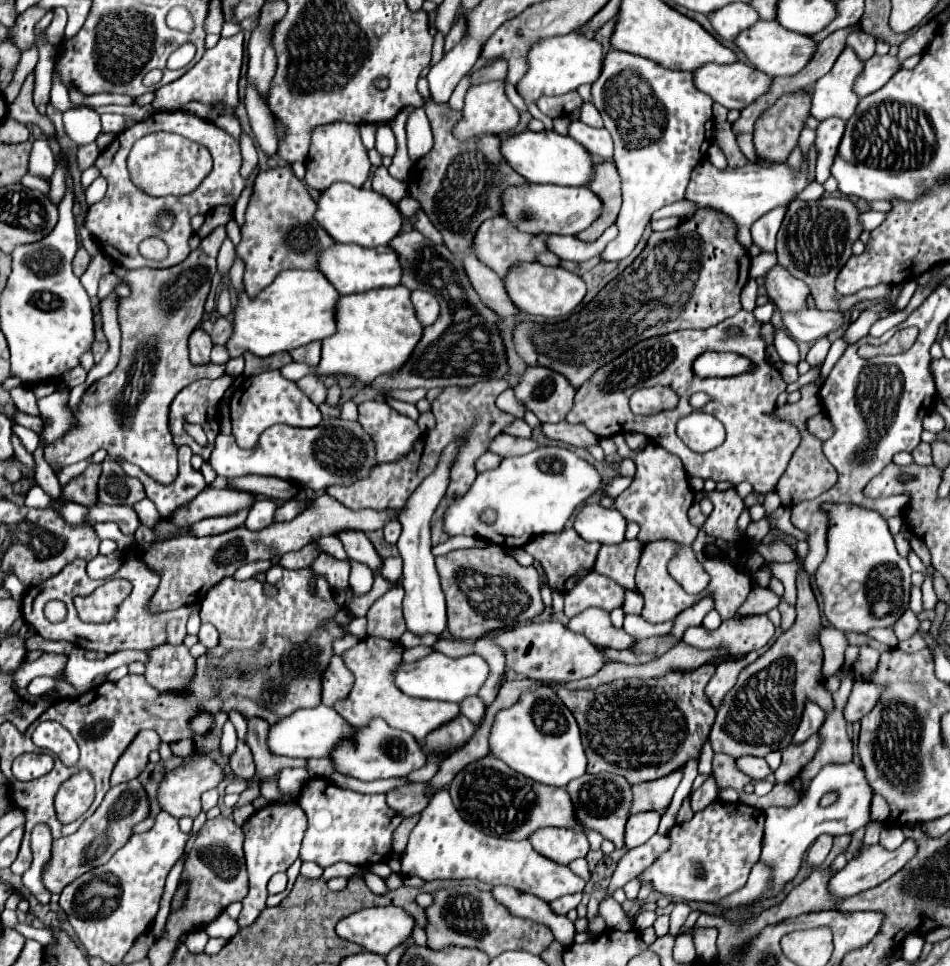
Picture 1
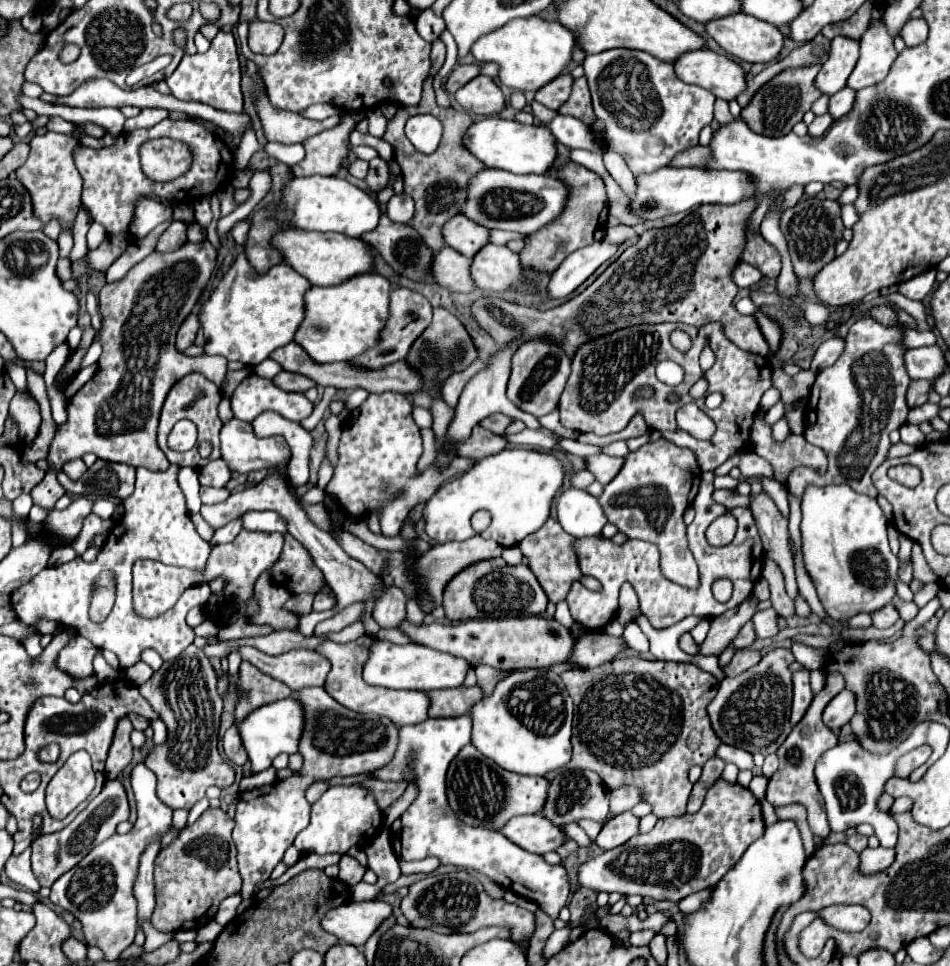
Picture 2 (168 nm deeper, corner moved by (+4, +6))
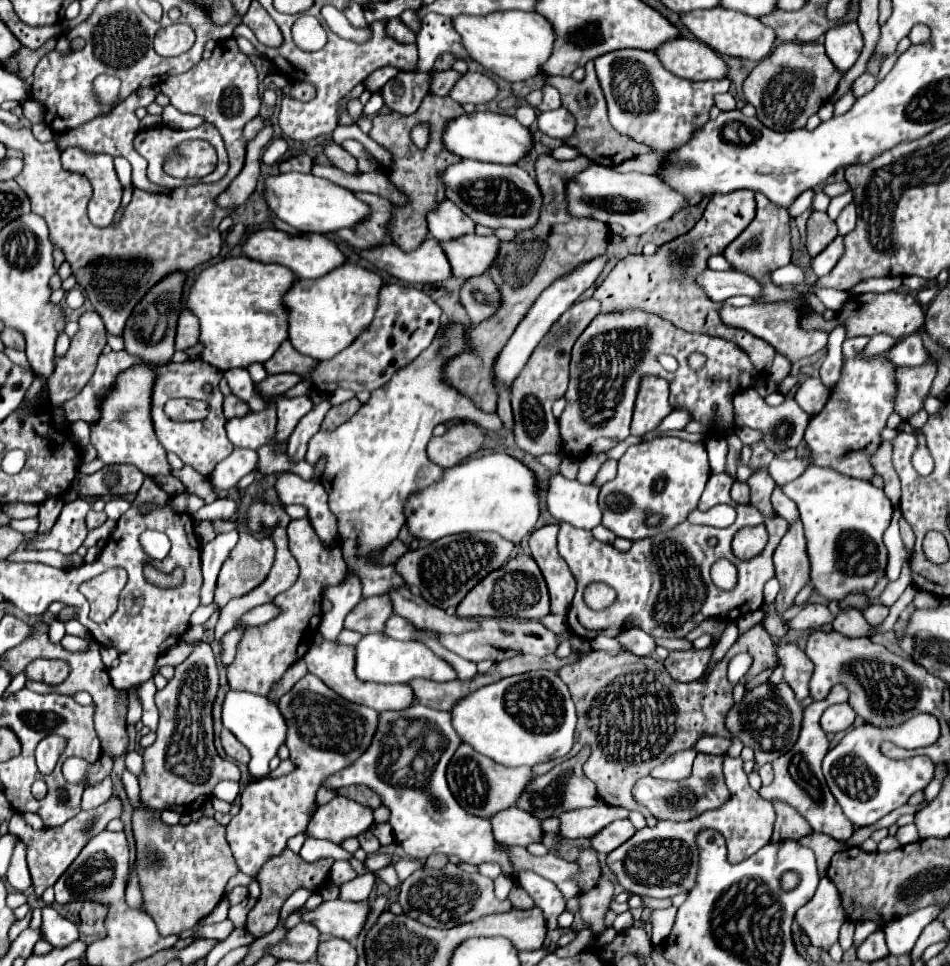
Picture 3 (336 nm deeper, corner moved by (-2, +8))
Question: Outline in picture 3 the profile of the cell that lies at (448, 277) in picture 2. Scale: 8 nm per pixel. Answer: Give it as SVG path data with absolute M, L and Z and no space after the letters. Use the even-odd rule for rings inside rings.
M428 237L414 251L402 251L398 245L388 241L378 247L372 247L372 249L362 249L362 251L358 251L358 255L362 259L370 261L374 267L378 267L378 269L386 271L388 275L392 275L400 281L406 281L406 283L438 283L438 281L452 277L452 269L448 265L448 259L444 257L444 251L440 249L440 245L434 237Z

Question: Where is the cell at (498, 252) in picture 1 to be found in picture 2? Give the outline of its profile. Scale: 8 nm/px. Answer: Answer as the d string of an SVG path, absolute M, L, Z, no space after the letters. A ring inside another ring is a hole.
M456 215L452 221L444 227L444 239L446 245L460 251L462 255L474 259L474 255L490 243L490 229L474 223L472 219L466 219L466 215Z

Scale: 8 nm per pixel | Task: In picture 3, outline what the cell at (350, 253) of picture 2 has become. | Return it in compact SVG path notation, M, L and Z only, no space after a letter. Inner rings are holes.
M258 229L254 233L250 233L242 243L240 243L242 253L248 259L256 259L260 263L278 263L288 267L296 277L300 279L318 279L326 273L330 273L332 269L340 267L346 259L342 255L342 251L336 247L334 241L330 241L324 235L290 235L278 229Z

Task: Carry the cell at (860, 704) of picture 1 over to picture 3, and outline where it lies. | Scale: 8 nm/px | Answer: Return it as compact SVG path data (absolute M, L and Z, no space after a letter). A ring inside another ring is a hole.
M840 703L840 705L832 705L824 711L822 715L822 729L828 733L828 735L834 735L834 733L840 733L840 731L846 731L852 727L856 719L856 713L854 709L848 705L848 703Z

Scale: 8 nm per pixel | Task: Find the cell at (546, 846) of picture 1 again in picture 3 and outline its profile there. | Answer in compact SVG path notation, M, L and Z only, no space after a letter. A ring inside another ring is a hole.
M518 807L504 809L502 813L492 815L490 823L492 823L494 839L500 845L528 847L530 843L536 843L542 837L540 821Z

